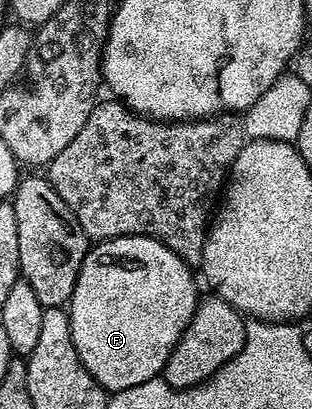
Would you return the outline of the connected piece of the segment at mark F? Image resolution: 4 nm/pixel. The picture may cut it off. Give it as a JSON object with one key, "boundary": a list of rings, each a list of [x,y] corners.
{"boundary":[[[128,235],[90,246],[67,310],[75,349],[106,392],[143,385],[164,372],[199,302],[193,275],[194,268],[151,237]]]}

